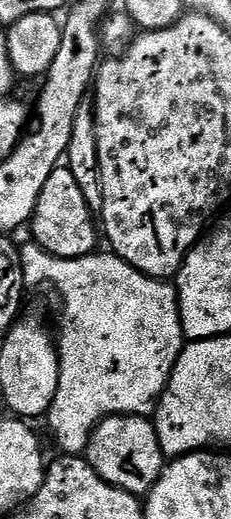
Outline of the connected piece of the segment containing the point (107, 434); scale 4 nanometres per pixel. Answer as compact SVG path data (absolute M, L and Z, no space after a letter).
M110 415L107 419L101 419L97 429L90 435L90 443L85 449L84 458L114 487L124 489L130 495L145 496L156 485L168 459L160 449L160 441L156 437L156 429L153 422L144 415Z

